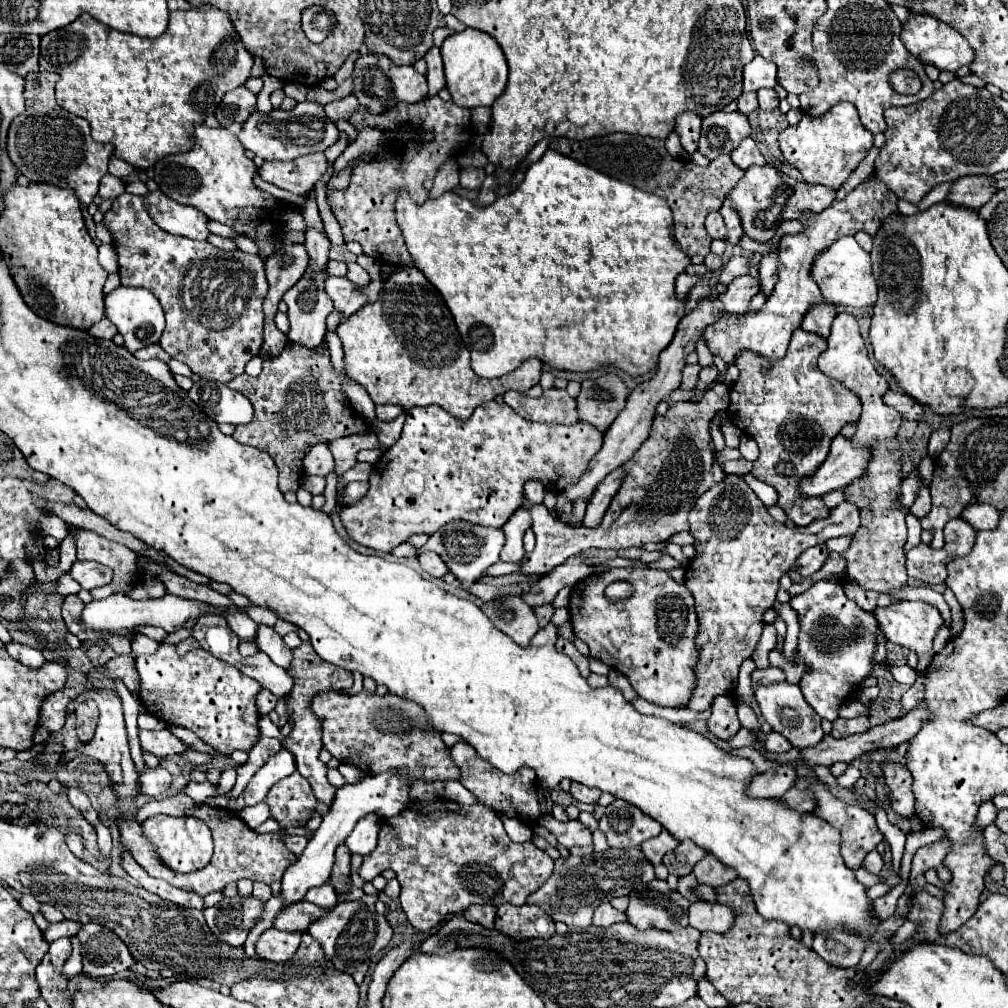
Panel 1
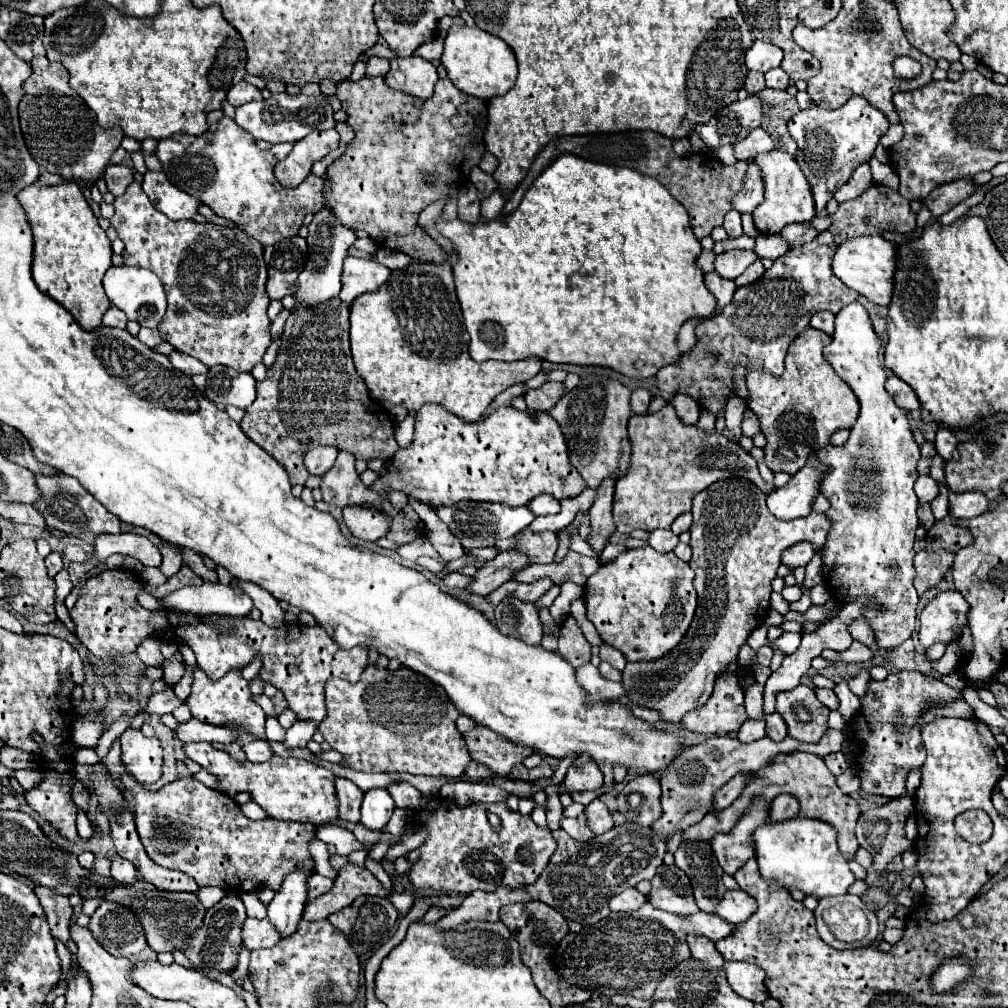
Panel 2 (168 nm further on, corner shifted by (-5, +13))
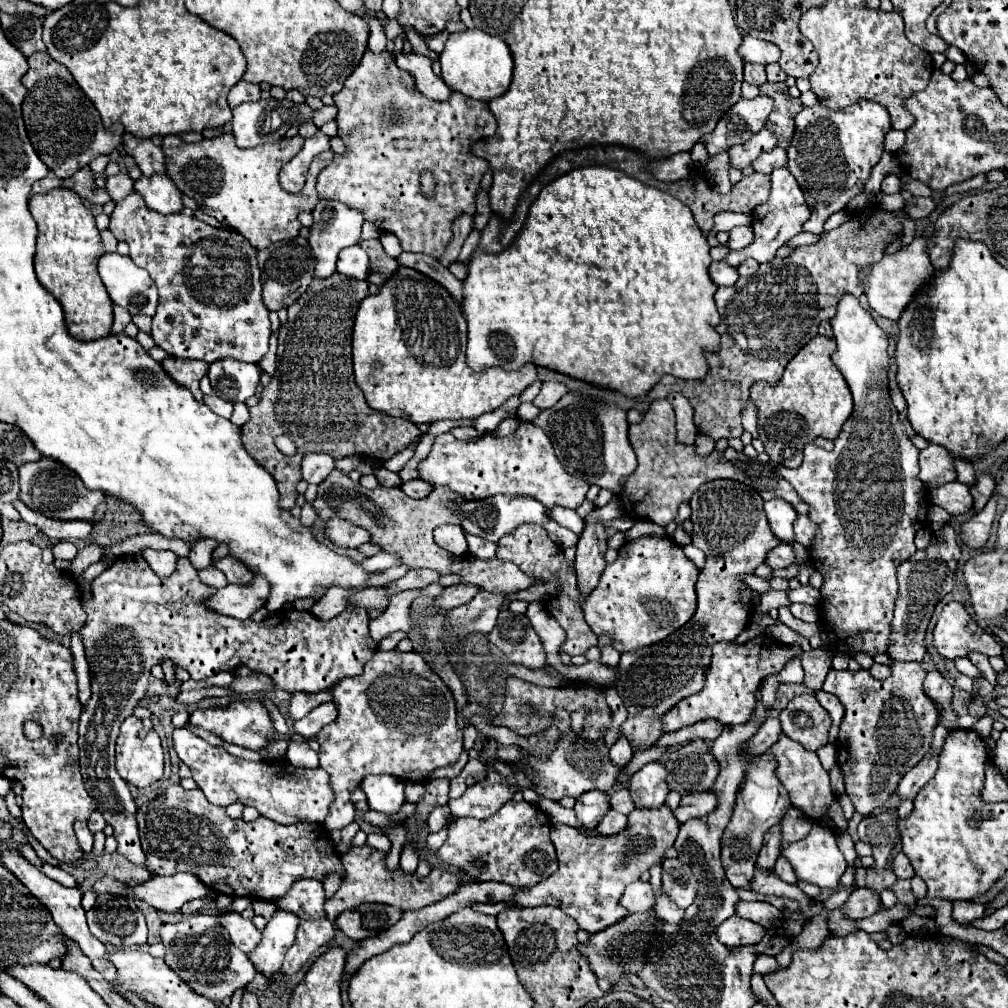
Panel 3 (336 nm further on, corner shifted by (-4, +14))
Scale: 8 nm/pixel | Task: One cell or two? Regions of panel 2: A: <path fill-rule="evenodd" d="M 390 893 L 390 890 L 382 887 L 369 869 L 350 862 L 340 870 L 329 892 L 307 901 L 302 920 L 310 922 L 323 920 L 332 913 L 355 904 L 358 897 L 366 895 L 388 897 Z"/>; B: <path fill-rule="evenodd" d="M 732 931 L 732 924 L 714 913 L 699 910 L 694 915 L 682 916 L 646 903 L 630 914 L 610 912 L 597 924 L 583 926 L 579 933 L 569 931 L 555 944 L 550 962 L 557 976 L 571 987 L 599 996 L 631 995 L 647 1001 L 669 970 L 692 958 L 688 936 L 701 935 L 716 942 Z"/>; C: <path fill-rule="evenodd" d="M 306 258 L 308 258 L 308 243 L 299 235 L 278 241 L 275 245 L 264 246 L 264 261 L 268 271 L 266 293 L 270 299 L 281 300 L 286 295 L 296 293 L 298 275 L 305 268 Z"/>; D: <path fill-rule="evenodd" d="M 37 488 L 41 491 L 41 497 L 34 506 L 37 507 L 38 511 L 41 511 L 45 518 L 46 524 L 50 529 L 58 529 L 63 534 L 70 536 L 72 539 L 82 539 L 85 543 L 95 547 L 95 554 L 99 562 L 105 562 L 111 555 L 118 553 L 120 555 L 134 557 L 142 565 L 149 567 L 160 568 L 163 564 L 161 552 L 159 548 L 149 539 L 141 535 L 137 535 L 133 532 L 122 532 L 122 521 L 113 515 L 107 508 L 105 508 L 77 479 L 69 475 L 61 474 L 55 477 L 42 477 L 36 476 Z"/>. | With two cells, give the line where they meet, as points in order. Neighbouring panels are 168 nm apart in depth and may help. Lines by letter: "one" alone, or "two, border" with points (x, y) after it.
A: one
B: one
C: one
D: two, border (122, 532), (101, 533), (95, 539), (95, 546)

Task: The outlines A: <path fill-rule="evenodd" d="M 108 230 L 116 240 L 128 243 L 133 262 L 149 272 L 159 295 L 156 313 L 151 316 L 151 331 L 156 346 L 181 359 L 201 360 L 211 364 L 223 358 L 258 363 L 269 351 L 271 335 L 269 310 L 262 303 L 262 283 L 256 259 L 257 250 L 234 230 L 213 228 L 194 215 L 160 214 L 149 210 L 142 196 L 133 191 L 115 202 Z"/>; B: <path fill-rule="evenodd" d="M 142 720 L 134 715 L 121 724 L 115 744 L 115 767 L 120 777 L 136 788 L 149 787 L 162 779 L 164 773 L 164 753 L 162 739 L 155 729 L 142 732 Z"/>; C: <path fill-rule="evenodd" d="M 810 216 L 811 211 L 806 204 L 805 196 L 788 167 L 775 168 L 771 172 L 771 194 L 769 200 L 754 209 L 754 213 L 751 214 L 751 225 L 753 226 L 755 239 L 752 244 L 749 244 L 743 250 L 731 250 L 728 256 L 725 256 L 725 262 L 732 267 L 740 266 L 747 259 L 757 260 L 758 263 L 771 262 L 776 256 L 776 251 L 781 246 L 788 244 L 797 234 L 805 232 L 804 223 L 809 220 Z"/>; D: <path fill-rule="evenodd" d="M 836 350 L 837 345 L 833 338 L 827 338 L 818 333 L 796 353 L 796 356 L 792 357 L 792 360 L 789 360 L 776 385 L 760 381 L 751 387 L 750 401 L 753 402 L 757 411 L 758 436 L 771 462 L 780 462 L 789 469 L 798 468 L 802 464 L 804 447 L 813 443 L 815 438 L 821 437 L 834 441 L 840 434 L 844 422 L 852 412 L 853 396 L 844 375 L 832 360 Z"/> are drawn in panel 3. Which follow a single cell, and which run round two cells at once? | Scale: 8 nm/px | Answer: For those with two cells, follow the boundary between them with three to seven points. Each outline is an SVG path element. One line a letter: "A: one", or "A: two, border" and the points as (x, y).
A: one
B: one
C: one
D: one

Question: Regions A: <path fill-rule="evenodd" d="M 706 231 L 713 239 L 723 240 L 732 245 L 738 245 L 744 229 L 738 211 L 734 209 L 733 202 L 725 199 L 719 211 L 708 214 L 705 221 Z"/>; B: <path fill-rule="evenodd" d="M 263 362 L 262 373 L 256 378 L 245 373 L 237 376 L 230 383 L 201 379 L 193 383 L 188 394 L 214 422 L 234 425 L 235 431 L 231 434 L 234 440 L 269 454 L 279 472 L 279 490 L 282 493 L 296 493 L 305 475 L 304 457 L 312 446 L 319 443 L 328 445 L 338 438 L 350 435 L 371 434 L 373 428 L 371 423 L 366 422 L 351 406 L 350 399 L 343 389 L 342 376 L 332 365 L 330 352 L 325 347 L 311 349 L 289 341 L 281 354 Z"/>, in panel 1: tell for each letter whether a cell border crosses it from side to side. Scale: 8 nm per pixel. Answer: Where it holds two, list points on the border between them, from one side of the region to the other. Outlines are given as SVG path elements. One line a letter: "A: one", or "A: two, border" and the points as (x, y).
A: two, border (719, 211), (726, 228), (727, 240)
B: two, border (226, 385), (239, 391), (249, 401), (253, 410), (253, 416), (250, 421), (234, 426)

